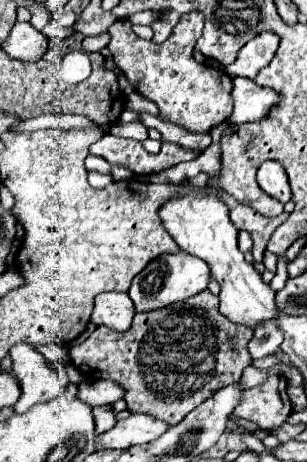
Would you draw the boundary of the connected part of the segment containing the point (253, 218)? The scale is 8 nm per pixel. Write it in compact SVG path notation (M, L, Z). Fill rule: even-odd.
M217 193L217 197L221 197L221 201L225 201L225 205L229 207L229 219L233 221L233 225L237 225L239 231L247 231L251 235L251 239L253 239L251 253L253 253L255 261L261 261L269 237L287 219L289 213L283 212L279 217L265 217L265 215L253 211L251 207L241 205L227 193Z

